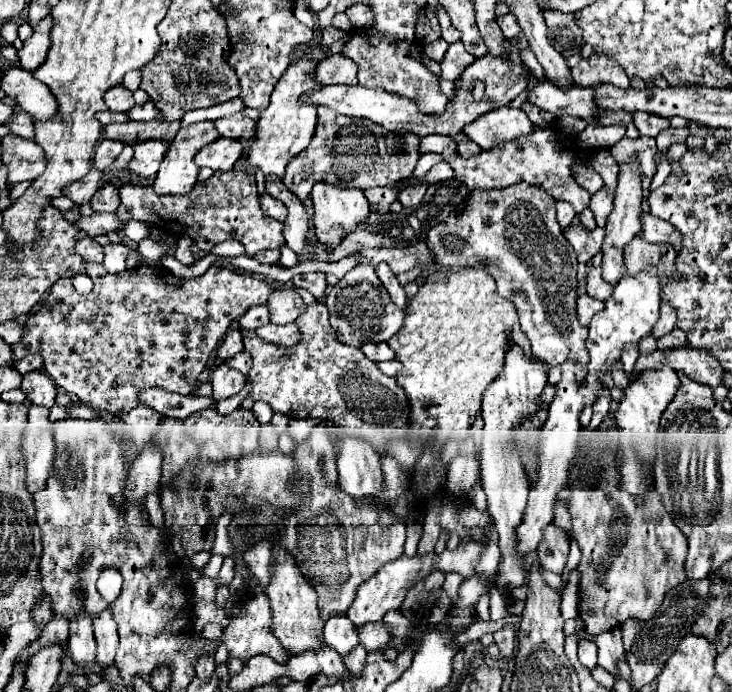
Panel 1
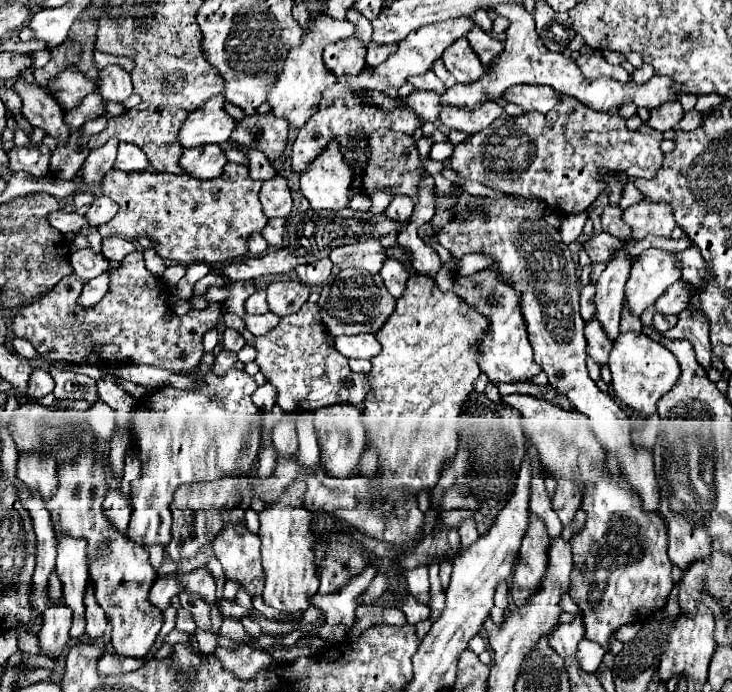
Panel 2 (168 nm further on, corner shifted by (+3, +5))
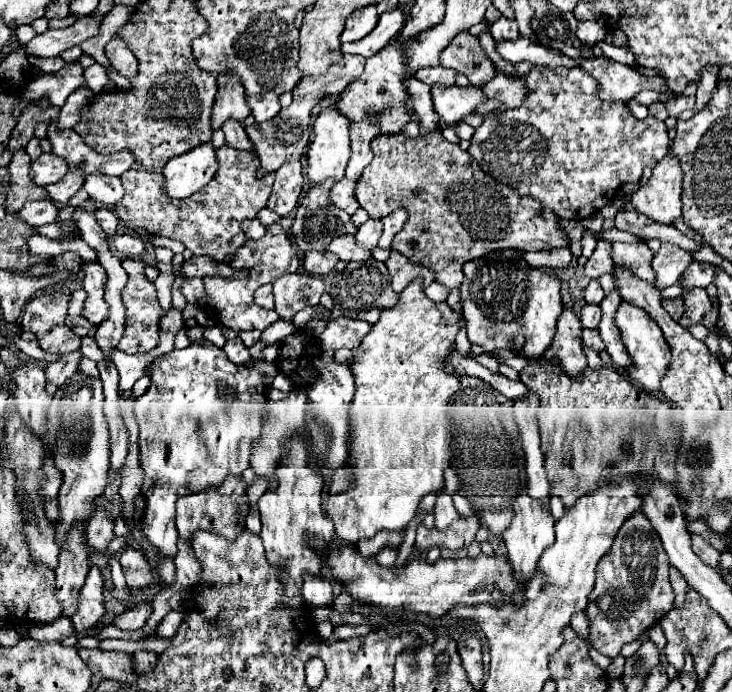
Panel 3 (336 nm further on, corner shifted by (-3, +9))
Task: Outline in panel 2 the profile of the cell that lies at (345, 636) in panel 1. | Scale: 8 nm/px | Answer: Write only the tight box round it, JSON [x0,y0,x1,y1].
[313,565,377,627]

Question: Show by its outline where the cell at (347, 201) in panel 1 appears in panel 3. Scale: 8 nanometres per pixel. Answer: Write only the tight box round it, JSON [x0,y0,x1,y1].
[307,103,351,185]

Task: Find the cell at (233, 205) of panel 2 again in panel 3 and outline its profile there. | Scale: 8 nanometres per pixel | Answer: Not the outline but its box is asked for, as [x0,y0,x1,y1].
[115,145,273,261]

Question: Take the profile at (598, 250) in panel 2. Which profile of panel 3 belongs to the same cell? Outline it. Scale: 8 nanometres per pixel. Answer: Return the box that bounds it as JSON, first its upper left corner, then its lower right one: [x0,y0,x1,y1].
[611,243,655,285]

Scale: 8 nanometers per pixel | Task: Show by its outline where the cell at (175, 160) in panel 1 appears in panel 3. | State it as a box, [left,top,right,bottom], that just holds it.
[211,73,251,129]

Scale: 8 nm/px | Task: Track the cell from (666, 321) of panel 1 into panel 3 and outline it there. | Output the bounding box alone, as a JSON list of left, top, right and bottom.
[683,261,715,289]

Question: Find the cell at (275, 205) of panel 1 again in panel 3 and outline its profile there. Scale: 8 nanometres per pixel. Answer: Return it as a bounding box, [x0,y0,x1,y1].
[267,161,303,217]

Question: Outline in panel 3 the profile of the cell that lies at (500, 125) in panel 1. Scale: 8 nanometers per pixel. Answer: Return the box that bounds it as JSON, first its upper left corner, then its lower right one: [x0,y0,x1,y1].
[431,85,483,125]

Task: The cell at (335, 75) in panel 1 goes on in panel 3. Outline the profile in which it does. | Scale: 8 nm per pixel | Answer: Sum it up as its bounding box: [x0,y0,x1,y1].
[341,5,379,43]

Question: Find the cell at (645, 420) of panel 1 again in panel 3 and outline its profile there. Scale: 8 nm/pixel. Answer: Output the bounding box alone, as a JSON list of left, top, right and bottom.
[615,301,671,393]

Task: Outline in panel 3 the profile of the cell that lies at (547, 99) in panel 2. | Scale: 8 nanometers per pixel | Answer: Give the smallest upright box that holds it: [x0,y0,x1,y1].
[483,75,527,109]

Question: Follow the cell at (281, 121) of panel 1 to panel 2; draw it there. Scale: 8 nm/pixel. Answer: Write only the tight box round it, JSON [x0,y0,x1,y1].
[267,15,355,129]

